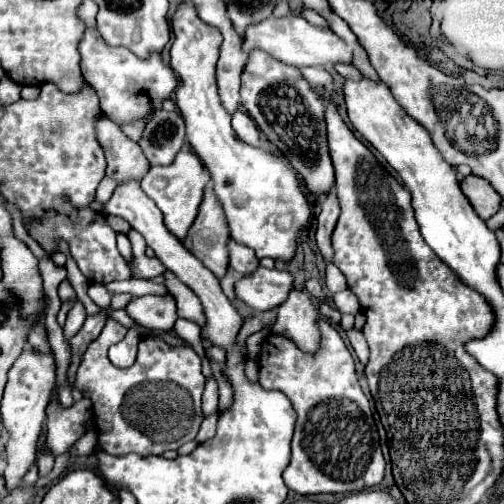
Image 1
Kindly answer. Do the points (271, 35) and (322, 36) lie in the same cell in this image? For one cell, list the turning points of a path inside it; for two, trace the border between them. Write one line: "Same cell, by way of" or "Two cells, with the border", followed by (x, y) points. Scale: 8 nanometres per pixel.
Same cell, by way of (296, 36)

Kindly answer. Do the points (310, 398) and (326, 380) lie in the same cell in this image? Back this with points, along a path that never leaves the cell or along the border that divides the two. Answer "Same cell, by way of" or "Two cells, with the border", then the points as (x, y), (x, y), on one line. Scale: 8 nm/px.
Same cell, by way of (319, 389)

